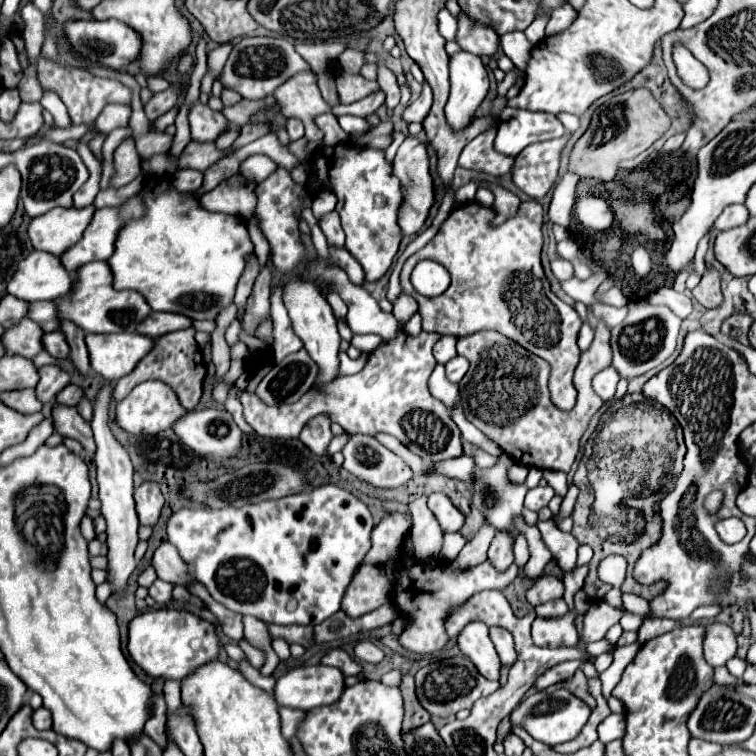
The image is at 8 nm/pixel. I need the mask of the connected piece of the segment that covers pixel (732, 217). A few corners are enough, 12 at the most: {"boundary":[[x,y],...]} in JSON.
{"boundary":[[731,204],[715,220],[715,230],[729,230],[749,220],[745,204]]}

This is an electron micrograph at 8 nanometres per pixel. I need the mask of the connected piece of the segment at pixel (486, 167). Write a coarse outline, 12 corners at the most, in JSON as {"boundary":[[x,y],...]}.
{"boundary":[[497,124],[463,148],[459,166],[489,176],[511,172],[515,160],[493,148]]}

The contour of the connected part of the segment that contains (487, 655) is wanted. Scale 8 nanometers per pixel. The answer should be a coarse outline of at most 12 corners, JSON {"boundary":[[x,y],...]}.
{"boundary":[[485,622],[467,624],[457,646],[487,680],[499,656]]}

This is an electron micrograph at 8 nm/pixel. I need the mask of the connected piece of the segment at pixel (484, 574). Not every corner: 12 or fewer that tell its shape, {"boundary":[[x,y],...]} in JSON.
{"boundary":[[487,560],[469,572],[405,562],[393,602],[411,618],[411,652],[447,644],[445,616],[481,590],[519,574]]}

